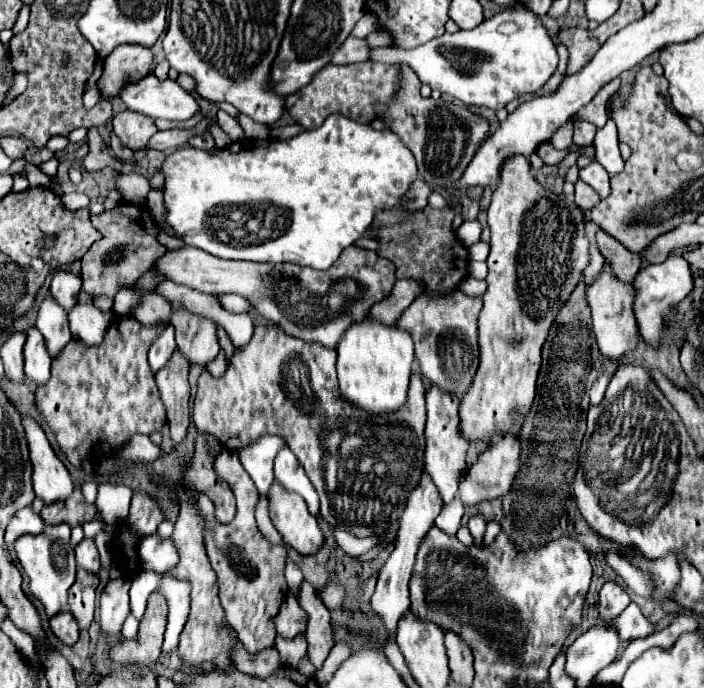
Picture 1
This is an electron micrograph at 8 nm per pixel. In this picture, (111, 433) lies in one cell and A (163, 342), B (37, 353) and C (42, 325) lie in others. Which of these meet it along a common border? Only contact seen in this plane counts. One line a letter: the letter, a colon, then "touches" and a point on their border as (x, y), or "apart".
A: touches (149, 349)
B: touches (50, 373)
C: touches (62, 348)

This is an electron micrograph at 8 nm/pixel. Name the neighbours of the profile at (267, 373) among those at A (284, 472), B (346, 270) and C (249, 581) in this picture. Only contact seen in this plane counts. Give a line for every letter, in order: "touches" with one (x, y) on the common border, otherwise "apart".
A: touches (307, 477)
B: touches (297, 337)
C: touches (230, 450)

